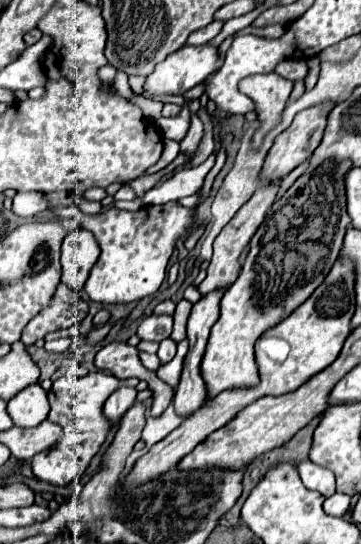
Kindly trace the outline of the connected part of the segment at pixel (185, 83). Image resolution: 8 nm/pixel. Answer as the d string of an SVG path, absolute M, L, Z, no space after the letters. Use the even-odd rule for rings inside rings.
M210 44L182 46L154 68L154 72L146 78L144 92L150 96L184 96L220 66L222 60L218 58L218 50Z

